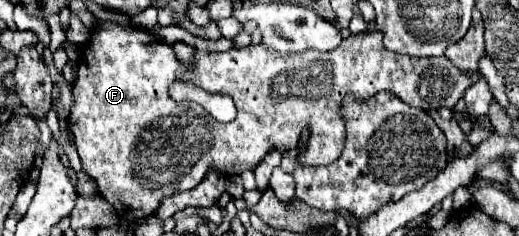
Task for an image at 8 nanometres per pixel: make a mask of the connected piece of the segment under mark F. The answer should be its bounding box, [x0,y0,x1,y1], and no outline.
[68,20,480,220]

